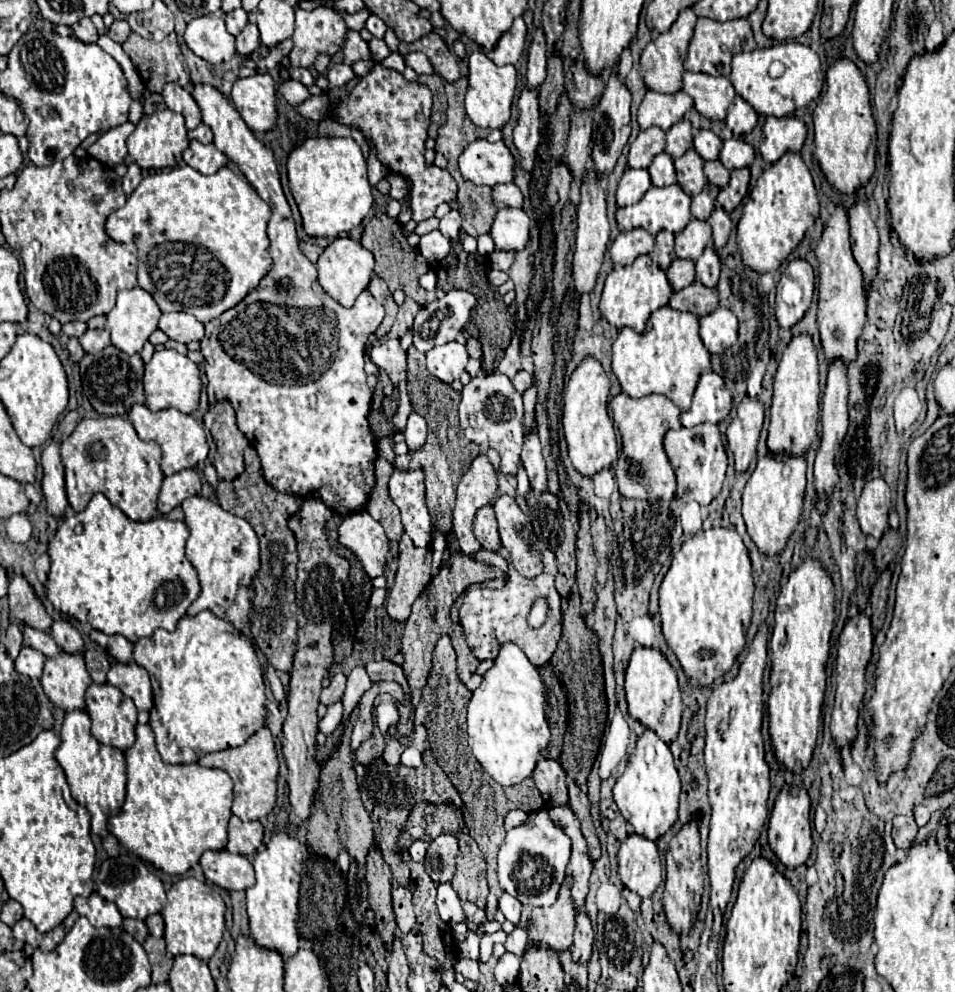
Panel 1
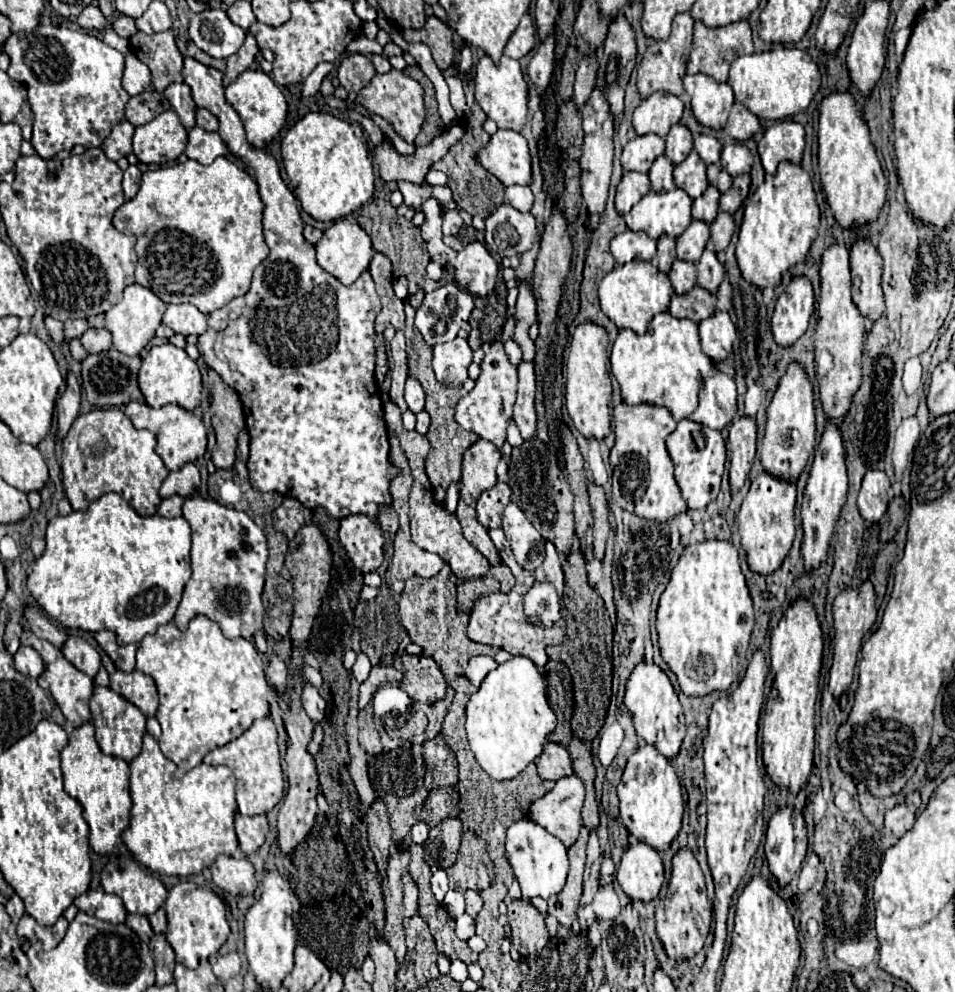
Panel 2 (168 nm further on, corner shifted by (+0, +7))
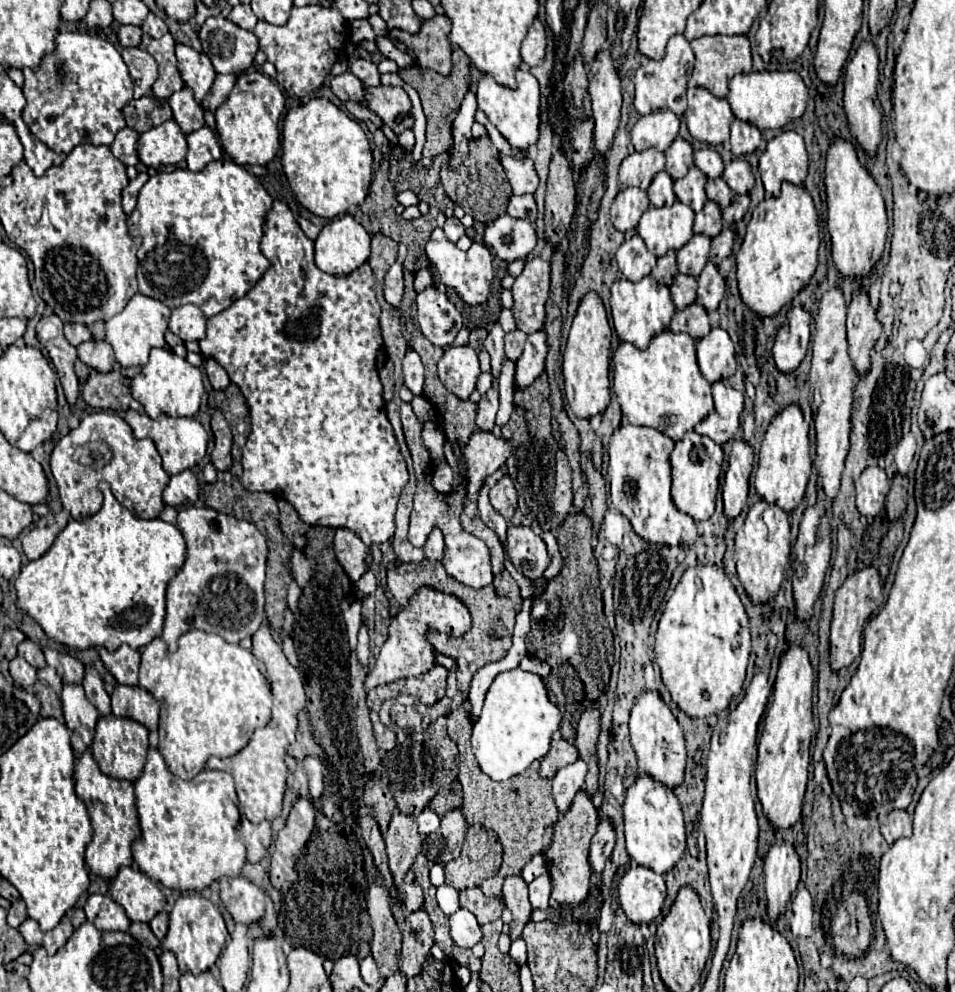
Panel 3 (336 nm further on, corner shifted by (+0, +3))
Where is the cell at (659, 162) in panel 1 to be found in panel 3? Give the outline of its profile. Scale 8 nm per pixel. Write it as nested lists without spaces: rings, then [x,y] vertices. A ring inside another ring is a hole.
[[[661,172],[653,178],[649,190],[649,202],[653,206],[671,206],[675,202],[675,192],[673,192],[673,180],[667,172]]]

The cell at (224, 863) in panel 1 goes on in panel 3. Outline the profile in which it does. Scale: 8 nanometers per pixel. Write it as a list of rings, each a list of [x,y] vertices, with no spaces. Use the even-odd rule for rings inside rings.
[[[243,876],[221,878],[221,900],[237,924],[253,926],[265,916],[265,892]]]

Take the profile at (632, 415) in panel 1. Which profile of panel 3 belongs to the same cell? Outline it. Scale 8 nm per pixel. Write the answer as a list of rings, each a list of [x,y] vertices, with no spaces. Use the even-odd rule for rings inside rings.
[[[623,424],[611,438],[609,446],[609,482],[613,506],[625,514],[635,530],[645,542],[665,544],[665,546],[693,546],[697,540],[697,528],[693,518],[679,512],[671,500],[671,464],[669,454],[675,442],[665,438],[665,434]]]

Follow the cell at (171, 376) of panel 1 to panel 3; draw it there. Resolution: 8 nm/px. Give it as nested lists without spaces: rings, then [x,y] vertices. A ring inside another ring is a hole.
[[[153,348],[147,366],[143,366],[143,370],[131,382],[131,394],[143,404],[145,412],[153,420],[157,420],[161,414],[195,416],[203,396],[203,376],[201,370],[191,366],[185,358],[179,358],[177,354],[163,348]]]

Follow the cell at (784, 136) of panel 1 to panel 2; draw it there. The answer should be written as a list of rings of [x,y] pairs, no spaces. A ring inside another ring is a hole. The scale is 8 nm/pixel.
[[[783,120],[769,126],[759,142],[759,156],[765,172],[775,174],[781,160],[801,162],[805,148],[805,130],[799,122]]]

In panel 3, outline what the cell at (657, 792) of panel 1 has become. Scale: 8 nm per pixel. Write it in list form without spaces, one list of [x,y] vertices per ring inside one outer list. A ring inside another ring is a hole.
[[[645,774],[637,778],[635,784],[627,790],[623,812],[627,854],[631,860],[657,874],[667,874],[683,858],[685,852],[685,824],[675,792],[667,786],[657,786],[657,782]]]

